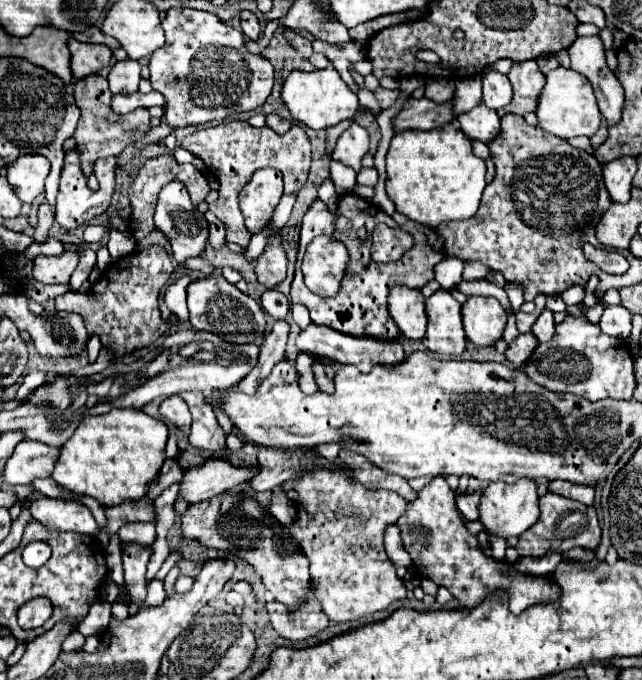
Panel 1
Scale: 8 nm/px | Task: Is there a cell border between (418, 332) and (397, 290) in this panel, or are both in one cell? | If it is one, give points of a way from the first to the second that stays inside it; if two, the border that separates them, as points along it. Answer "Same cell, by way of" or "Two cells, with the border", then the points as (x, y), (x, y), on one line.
Same cell, by way of (410, 331)

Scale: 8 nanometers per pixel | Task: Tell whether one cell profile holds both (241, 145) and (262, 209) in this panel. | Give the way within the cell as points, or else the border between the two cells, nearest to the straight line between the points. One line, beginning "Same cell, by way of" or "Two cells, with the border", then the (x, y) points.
Two cells, with the border (253, 235), (249, 234), (248, 229), (244, 225), (244, 216), (240, 211), (238, 197), (258, 169), (273, 167), (279, 171)

